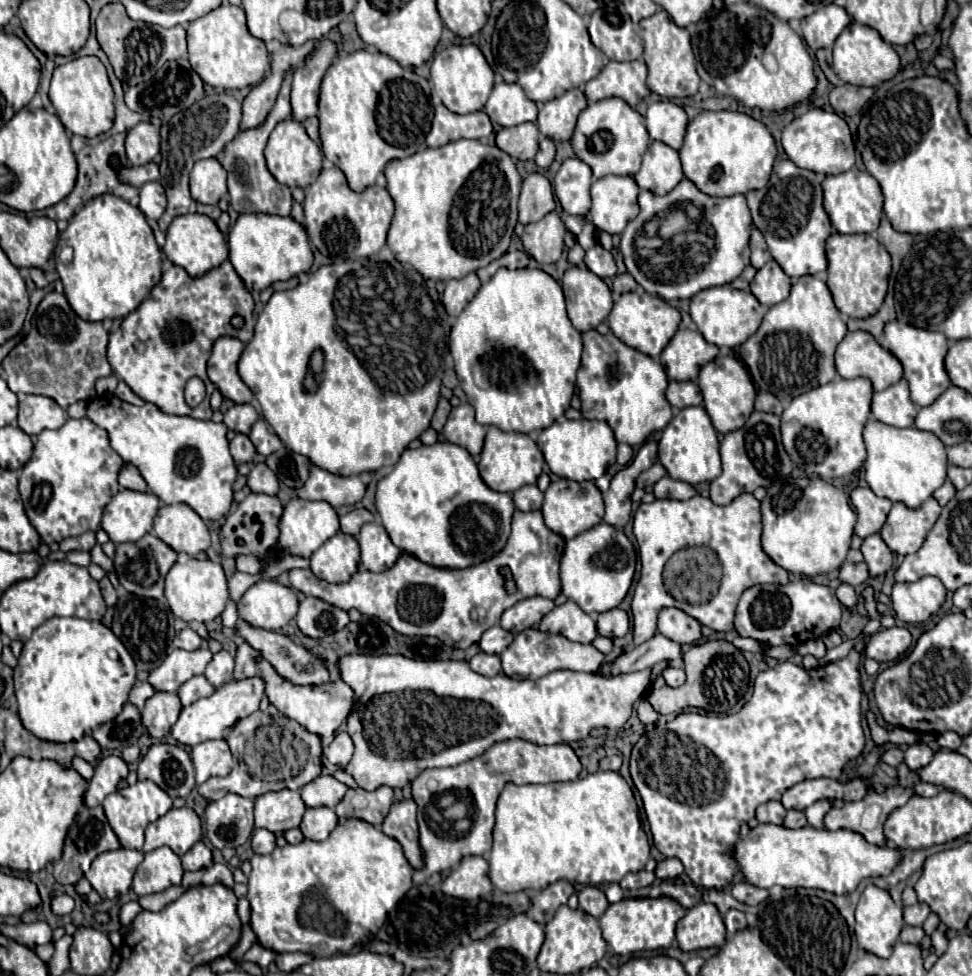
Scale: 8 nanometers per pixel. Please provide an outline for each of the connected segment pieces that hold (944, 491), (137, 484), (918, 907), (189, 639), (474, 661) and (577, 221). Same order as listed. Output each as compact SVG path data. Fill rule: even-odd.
M945 480L943 482L943 486L939 488L939 490L935 490L935 494L933 494L933 498L941 504L941 506L945 506L953 496L955 496L955 486L953 486L953 482L951 480Z
M125 464L123 470L119 472L119 486L135 492L147 492L147 484L133 464Z
M915 904L915 906L905 906L903 908L903 920L909 926L921 926L925 918L929 916L929 906L927 904Z
M185 628L181 632L177 632L175 640L173 640L175 648L183 648L183 650L197 650L203 644L203 638L193 630L193 628Z
M479 652L477 656L473 656L469 660L471 668L483 676L497 676L501 672L501 660L499 656L491 656L491 654L485 654L485 652Z
M565 214L563 216L563 222L565 222L565 226L567 226L569 232L579 234L581 232L581 226L585 224L585 218L583 216L569 216L569 214Z

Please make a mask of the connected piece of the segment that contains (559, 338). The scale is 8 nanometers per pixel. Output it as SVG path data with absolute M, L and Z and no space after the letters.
M499 268L457 316L449 340L459 386L475 408L477 422L519 434L547 428L565 416L581 348L581 332L567 318L559 282L539 268Z

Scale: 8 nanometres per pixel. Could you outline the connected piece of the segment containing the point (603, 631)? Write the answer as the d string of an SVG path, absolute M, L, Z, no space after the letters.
M613 608L609 612L599 614L597 618L597 630L601 636L607 638L621 638L629 632L629 616L621 608Z

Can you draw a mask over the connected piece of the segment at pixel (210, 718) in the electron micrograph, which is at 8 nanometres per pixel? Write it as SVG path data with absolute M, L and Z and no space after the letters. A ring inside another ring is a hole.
M255 676L253 680L241 680L241 682L229 682L223 688L217 688L213 696L205 700L197 700L197 704L191 704L183 708L177 724L171 728L171 736L181 744L181 746L197 746L207 740L215 738L225 738L227 730L241 718L253 714L259 710L259 702L263 696L263 680Z

